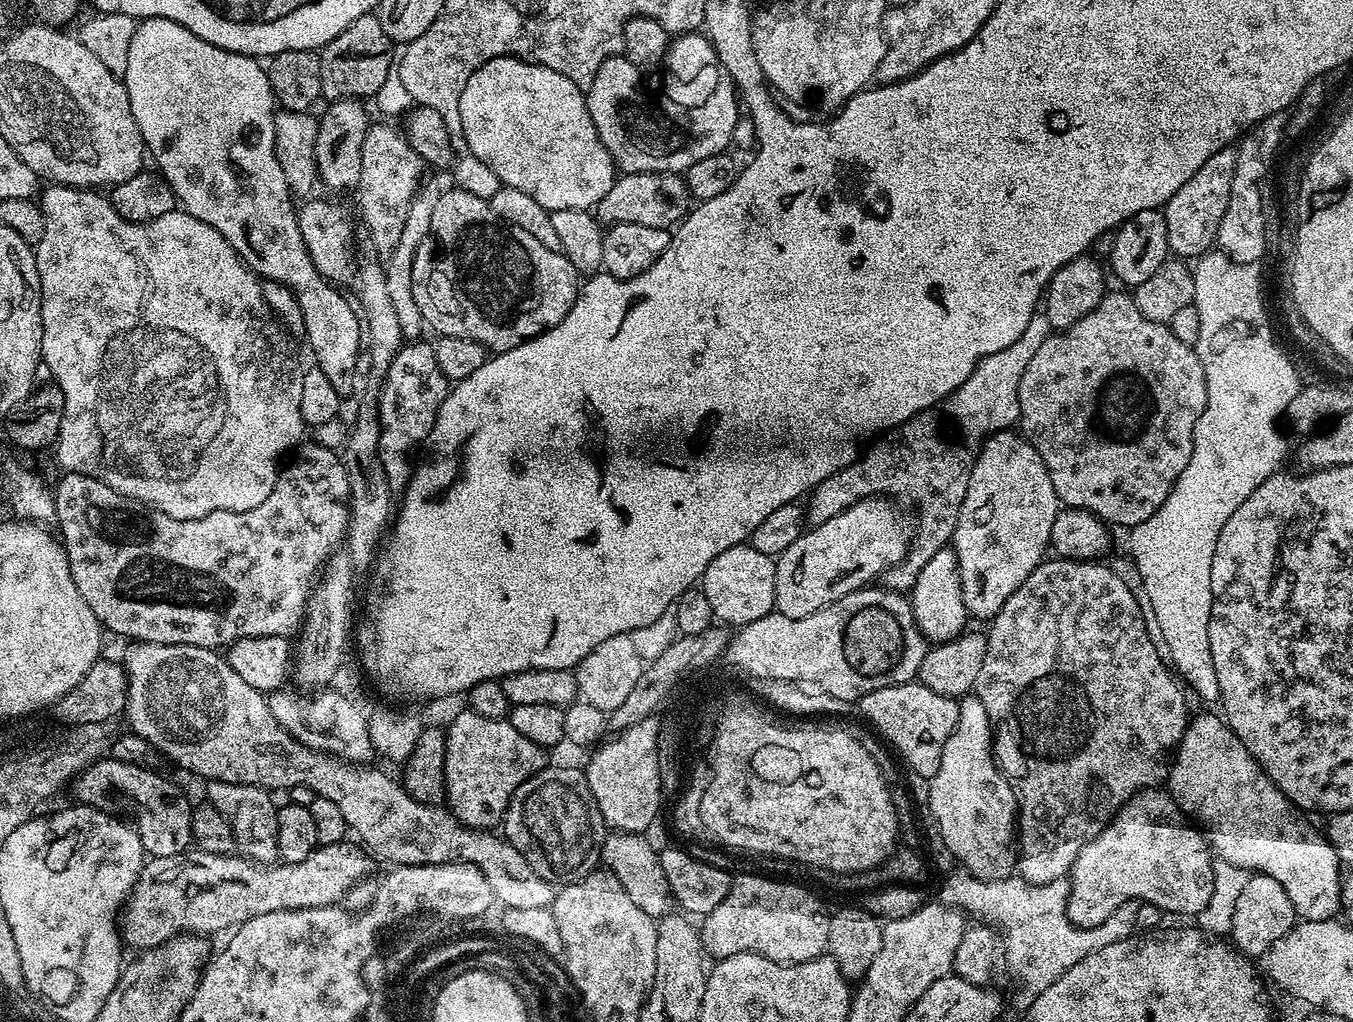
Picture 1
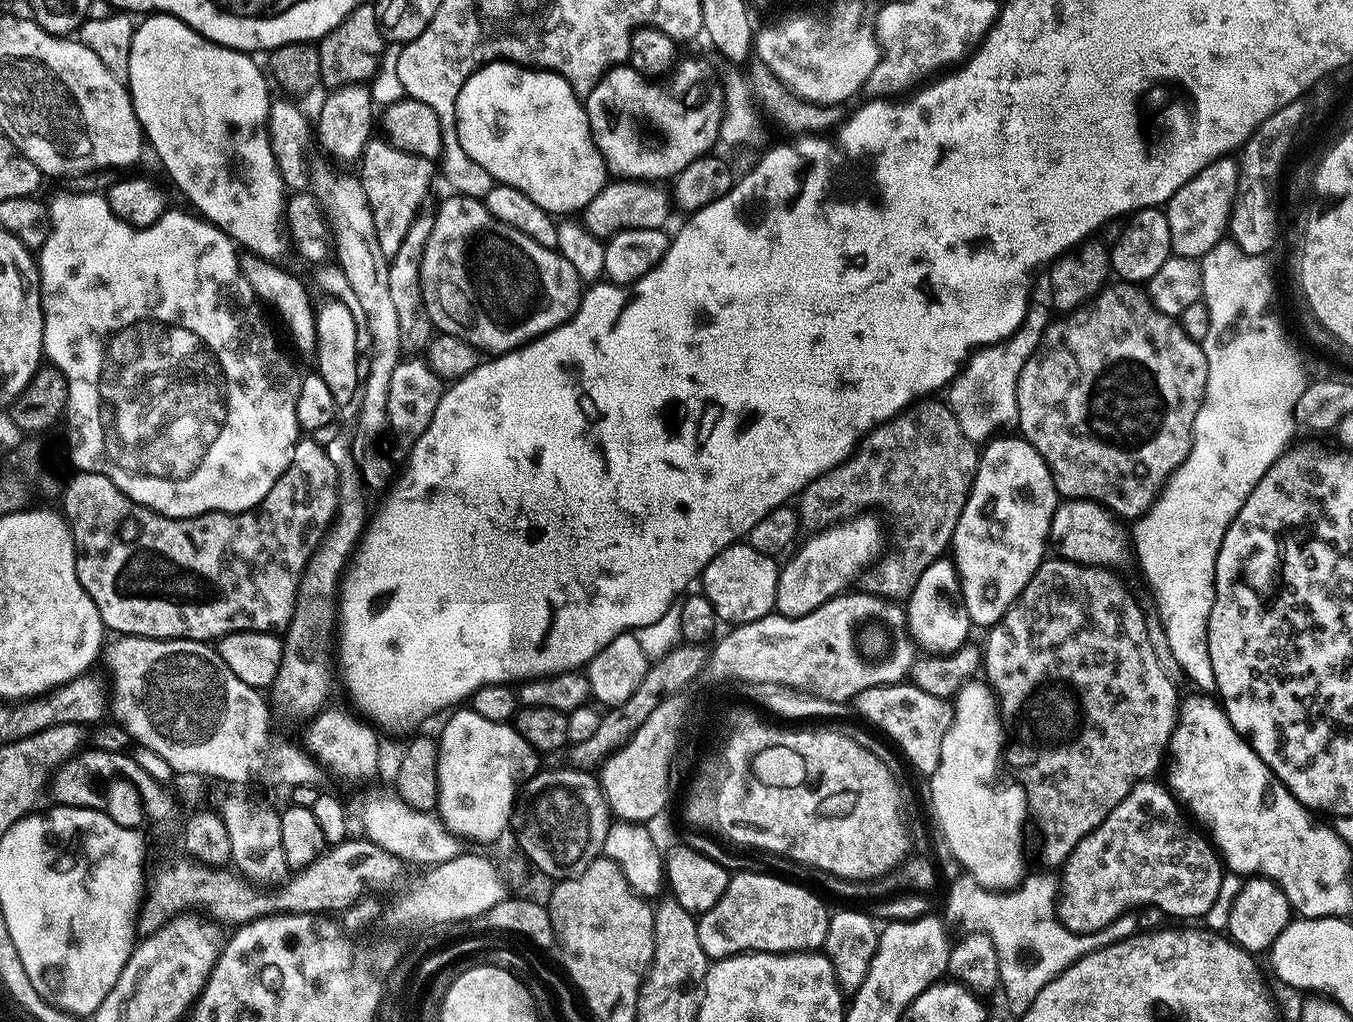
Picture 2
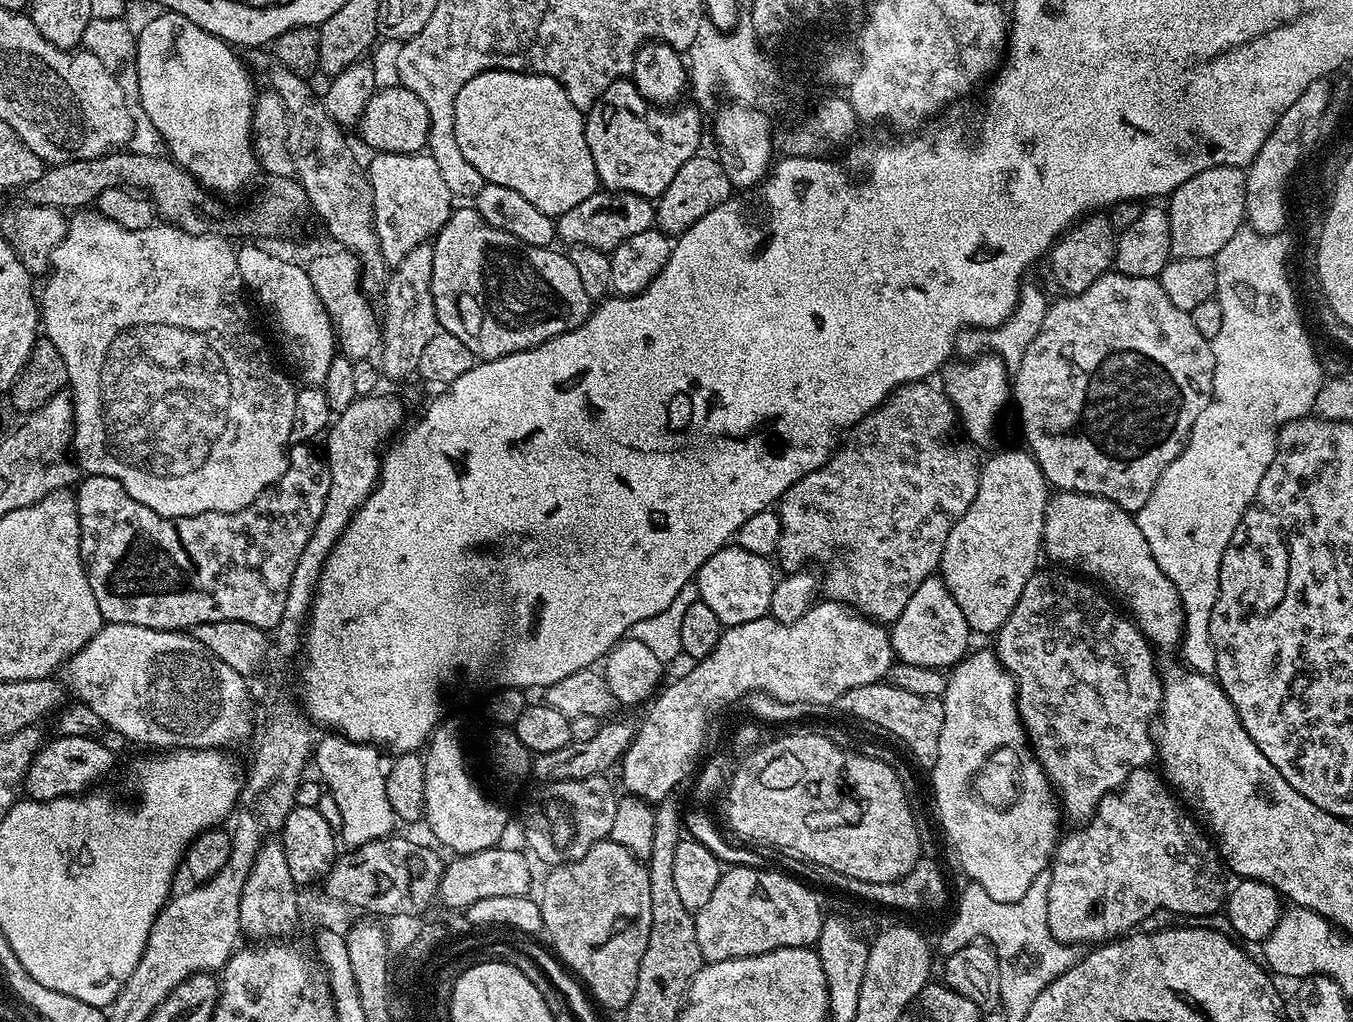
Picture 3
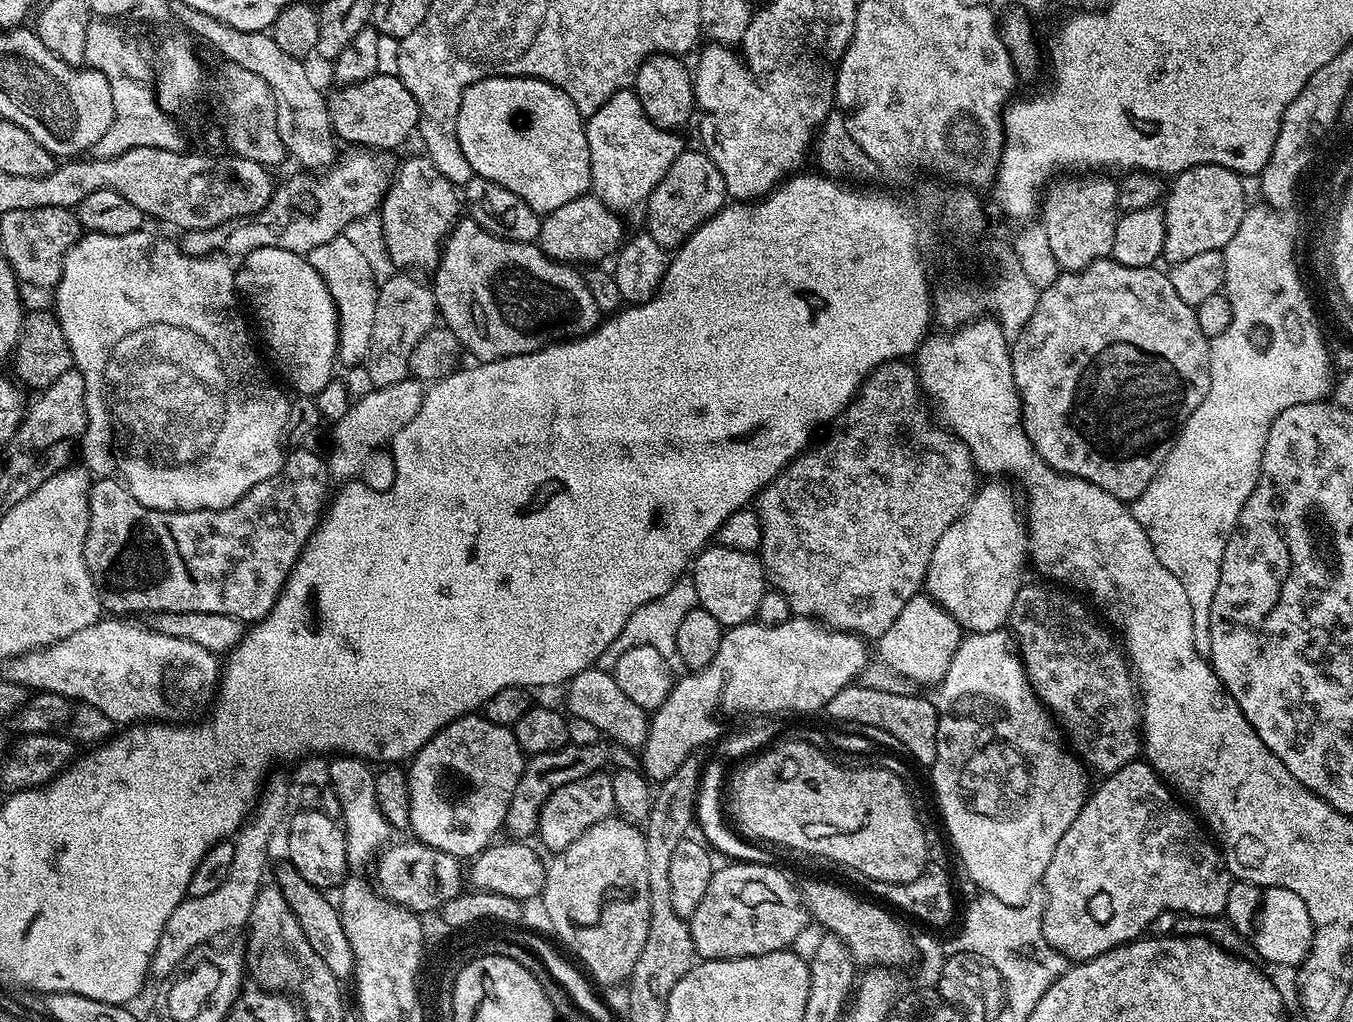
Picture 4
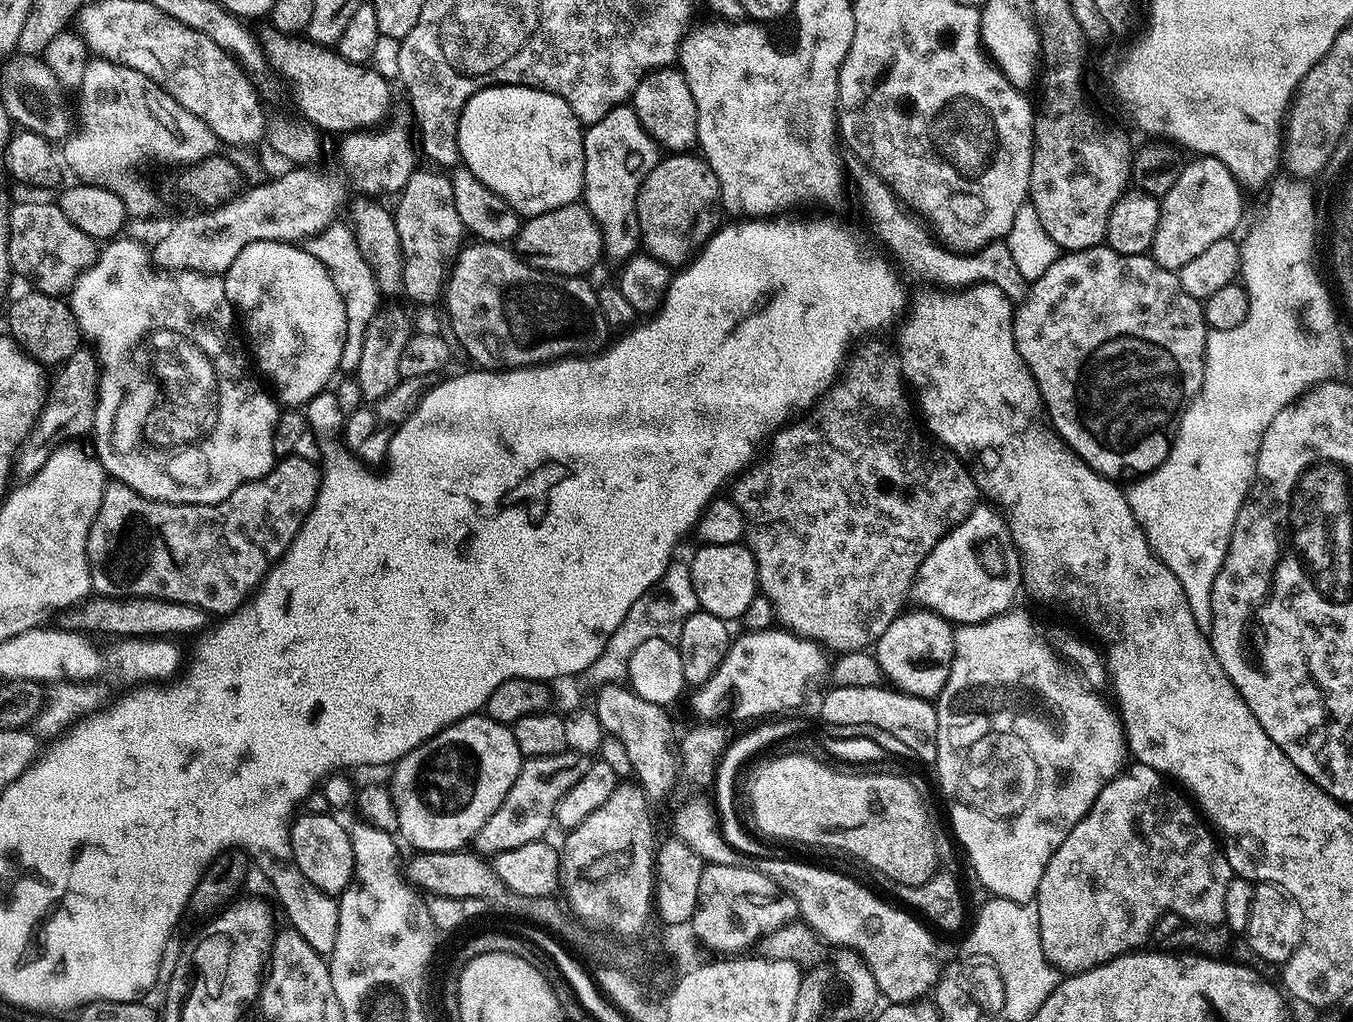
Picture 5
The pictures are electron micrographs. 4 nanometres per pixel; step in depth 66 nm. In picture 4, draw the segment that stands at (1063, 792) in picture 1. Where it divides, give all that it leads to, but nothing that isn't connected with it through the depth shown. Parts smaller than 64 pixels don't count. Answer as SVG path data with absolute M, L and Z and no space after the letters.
M1052 582L1039 583L1021 584L1008 615L1010 632L1018 655L1024 661L1024 669L1028 671L1028 681L1040 697L1040 703L1062 729L1071 751L1093 773L1111 774L1122 770L1122 766L1137 759L1142 752L1142 701L1121 641L1111 627L1101 623L1097 613L1075 591Z

